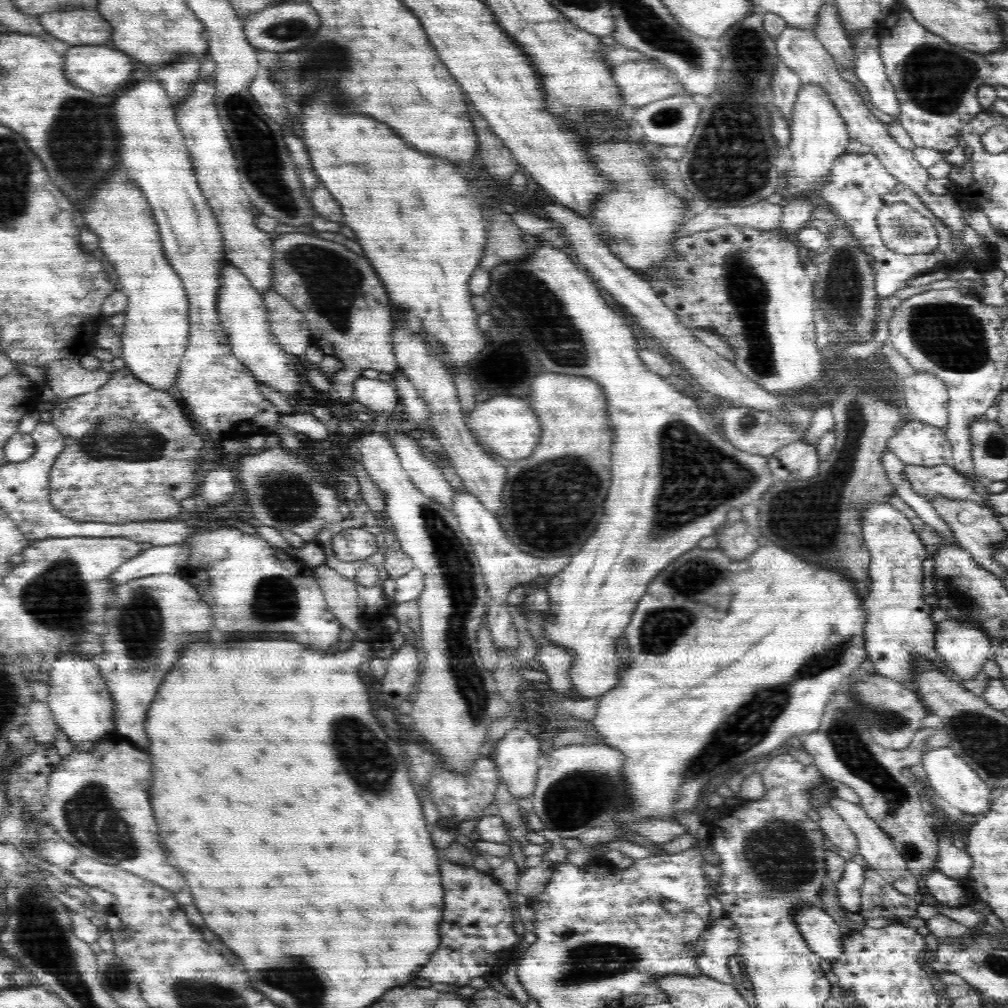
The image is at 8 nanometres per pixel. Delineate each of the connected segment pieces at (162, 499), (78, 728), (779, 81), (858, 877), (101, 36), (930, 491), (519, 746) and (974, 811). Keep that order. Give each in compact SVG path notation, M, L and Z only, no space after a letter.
M121 368L114 372L111 379L98 390L72 398L62 398L61 403L51 413L51 423L63 434L65 442L63 450L57 455L52 466L52 474L49 476L52 478L52 502L56 502L56 506L60 506L64 514L72 514L72 518L100 518L100 522L124 522L124 518L148 517L150 520L176 520L180 512L183 512L180 502L197 496L202 482L196 481L196 473L189 468L188 464L185 464L185 459L192 458L193 454L197 453L195 450L199 447L199 436L190 428L184 409L181 408L181 401L174 391L152 390L148 385L137 380L128 368Z
M62 656L51 666L50 678L50 694L47 697L46 704L55 724L60 724L62 730L68 734L68 738L72 740L74 746L80 746L86 750L86 754L94 753L98 749L98 745L94 747L92 742L88 740L98 740L104 734L114 730L115 705L111 695L108 693L106 682L100 676L98 664L94 660L85 660L81 656Z
M776 60L774 76L770 80L770 89L772 89L773 106L782 113L783 118L790 121L792 119L791 107L796 99L796 92L803 86L800 77L785 65L785 62Z
M846 861L840 880L835 883L840 905L844 909L858 912L861 907L861 886L864 882L864 867L854 861Z
M94 10L50 12L40 16L40 24L48 34L70 44L106 44L112 36L112 26Z
M906 465L906 476L910 478L914 490L924 498L945 498L945 500L970 500L973 498L973 486L952 465L916 466Z
M509 730L498 742L492 755L500 776L514 797L529 797L539 777L536 758L542 754L540 744L526 730Z
M938 747L924 752L922 764L926 773L928 784L940 798L944 798L948 804L958 808L966 815L984 815L990 810L990 790L982 781L978 773L974 772L960 756L956 755L952 748Z

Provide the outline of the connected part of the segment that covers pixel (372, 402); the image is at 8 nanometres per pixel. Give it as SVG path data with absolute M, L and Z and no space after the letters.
M363 376L355 382L354 399L372 410L372 413L386 415L400 401L393 380L370 380Z

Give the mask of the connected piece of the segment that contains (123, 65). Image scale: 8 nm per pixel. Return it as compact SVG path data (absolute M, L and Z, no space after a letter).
M74 46L68 50L68 58L64 64L68 66L68 80L94 94L118 92L118 86L122 90L134 72L132 60L128 54L110 50L106 46Z

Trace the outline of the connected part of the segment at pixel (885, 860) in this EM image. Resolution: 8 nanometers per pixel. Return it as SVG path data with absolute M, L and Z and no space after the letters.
M836 797L834 800L833 810L844 820L844 823L857 836L859 853L865 858L868 866L872 867L886 882L889 882L896 890L902 894L915 899L918 904L924 904L919 892L921 887L920 881L908 868L906 859L894 848L889 836L876 825L874 820L867 816L865 810L854 802L843 800Z

